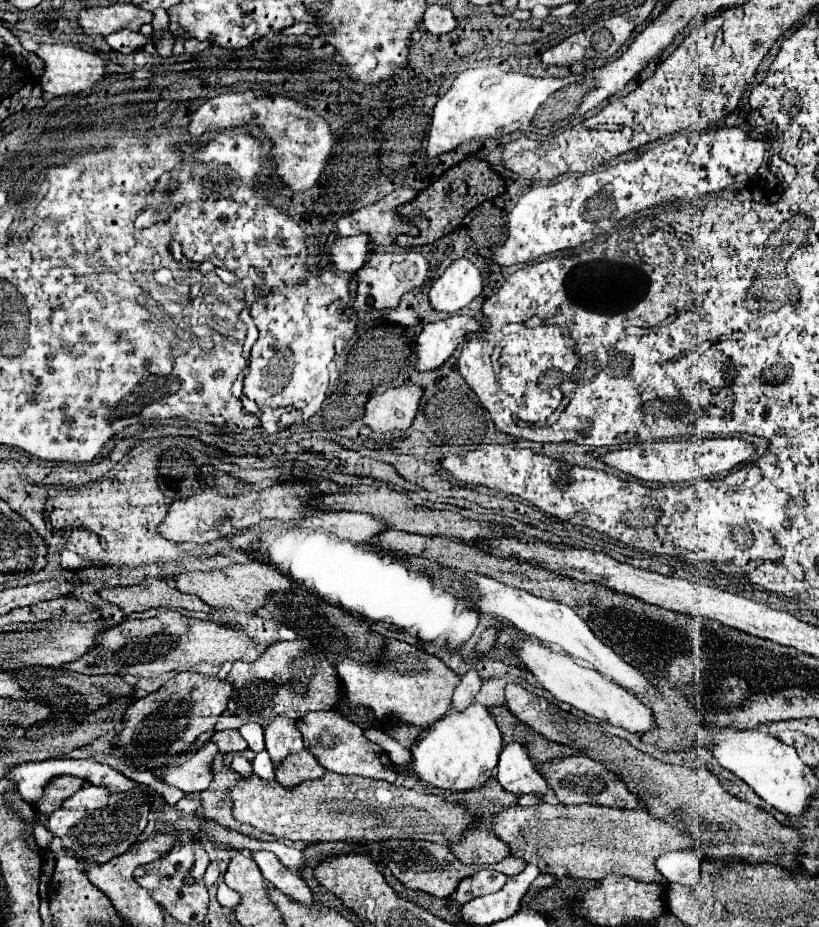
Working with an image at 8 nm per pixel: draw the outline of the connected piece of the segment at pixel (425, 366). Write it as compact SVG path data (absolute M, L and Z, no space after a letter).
M449 316L445 320L427 324L417 338L417 372L437 370L465 342L465 336L479 332L481 326L471 316Z

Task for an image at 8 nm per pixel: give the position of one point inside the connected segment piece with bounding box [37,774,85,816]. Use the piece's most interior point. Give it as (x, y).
(61, 787)

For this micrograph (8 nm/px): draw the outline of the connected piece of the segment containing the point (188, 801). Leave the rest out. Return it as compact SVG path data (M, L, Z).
M185 796L185 798L181 798L179 802L177 802L177 806L175 806L181 814L191 814L191 812L197 812L199 808L201 808L201 798L199 796Z

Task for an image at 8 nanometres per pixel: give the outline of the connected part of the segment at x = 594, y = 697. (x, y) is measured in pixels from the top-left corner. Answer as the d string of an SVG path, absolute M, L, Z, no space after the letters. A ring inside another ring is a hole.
M517 640L511 644L511 650L515 656L519 656L521 662L525 662L527 670L533 674L533 678L553 694L555 700L571 704L573 708L585 712L587 716L597 718L599 722L607 722L611 726L619 726L633 734L645 734L655 728L655 716L647 704L643 704L635 694L629 690L623 690L619 684L611 684L609 678L599 674L597 670L585 666L583 662L575 660L569 654L563 654L559 650L551 650L549 646L541 644L539 640Z

